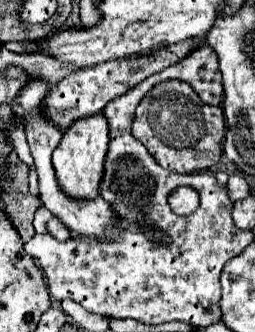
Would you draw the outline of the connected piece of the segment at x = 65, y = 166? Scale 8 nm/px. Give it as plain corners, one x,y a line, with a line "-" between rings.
91,115
73,121
71,127
63,131
59,145
53,151
53,167
59,179
61,189
79,199
97,199
99,197
99,181
103,177
103,161
109,145
109,129
105,115

